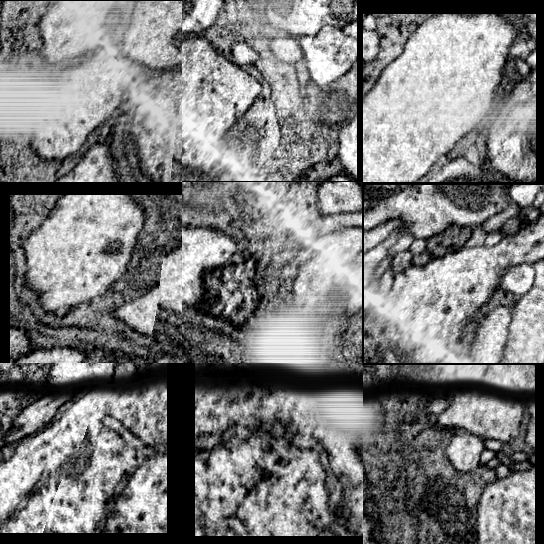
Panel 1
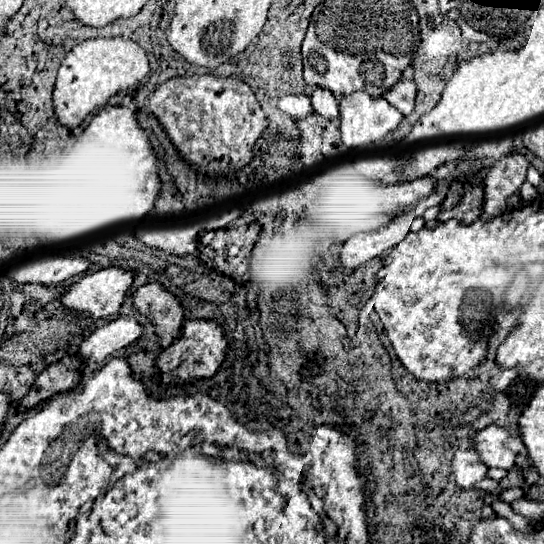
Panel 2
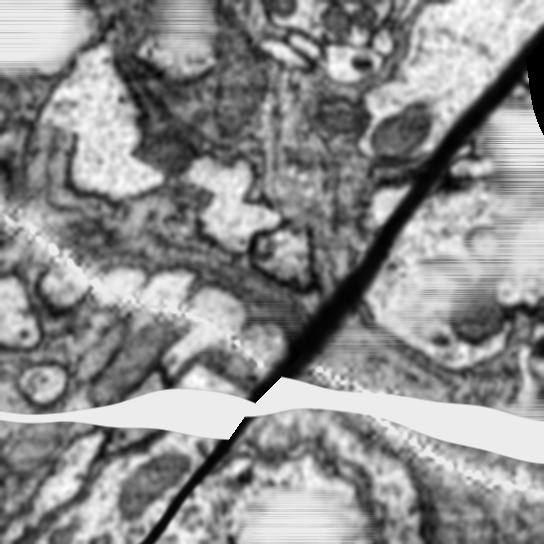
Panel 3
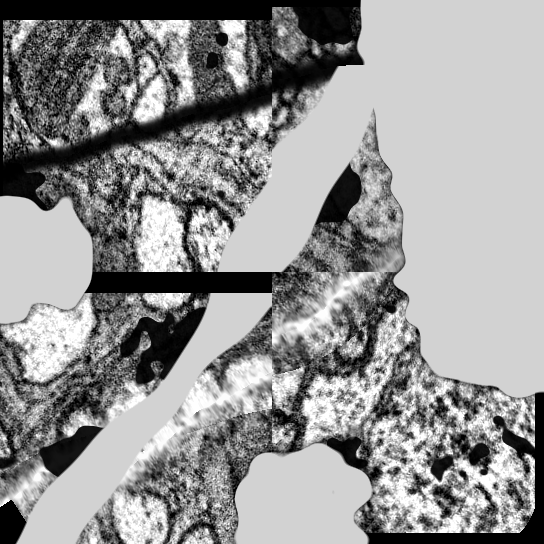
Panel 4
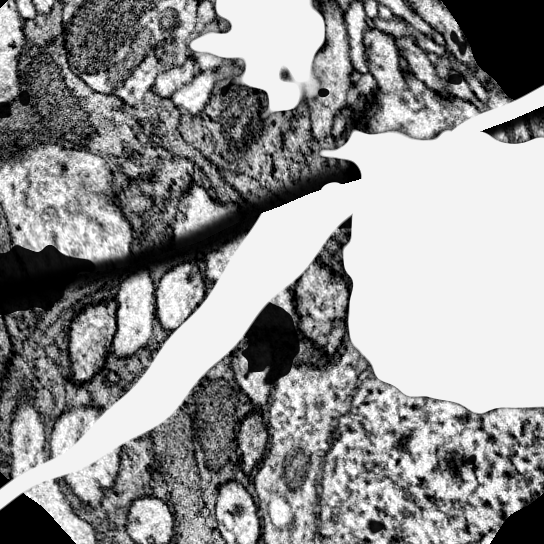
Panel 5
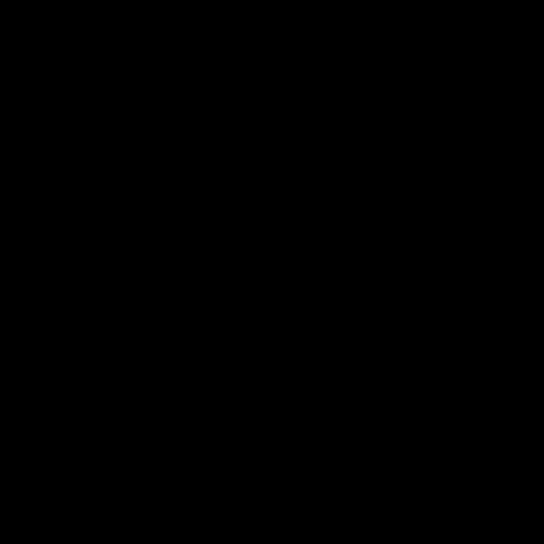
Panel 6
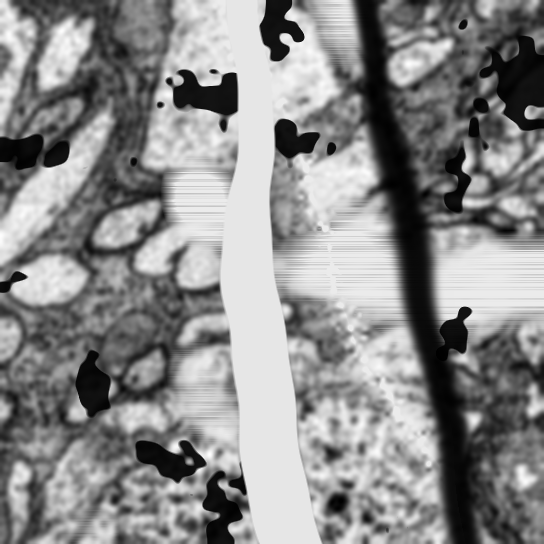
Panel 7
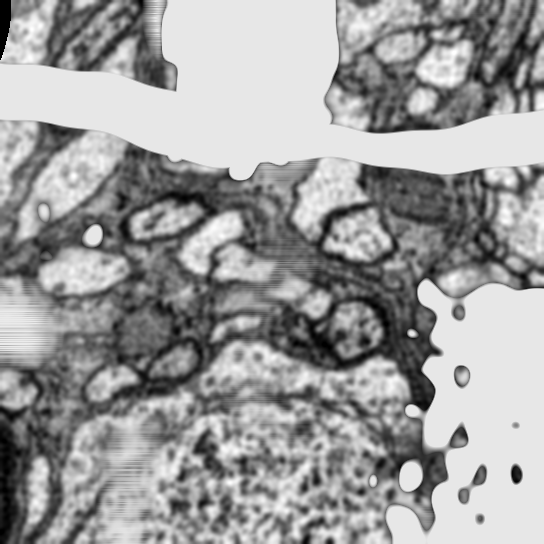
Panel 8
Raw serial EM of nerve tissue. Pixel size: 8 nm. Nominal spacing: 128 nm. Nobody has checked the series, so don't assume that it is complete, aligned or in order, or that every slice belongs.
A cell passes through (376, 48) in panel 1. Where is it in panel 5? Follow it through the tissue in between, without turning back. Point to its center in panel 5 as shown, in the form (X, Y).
(207, 11)

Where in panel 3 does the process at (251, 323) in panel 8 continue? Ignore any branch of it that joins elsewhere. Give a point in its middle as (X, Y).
(188, 346)

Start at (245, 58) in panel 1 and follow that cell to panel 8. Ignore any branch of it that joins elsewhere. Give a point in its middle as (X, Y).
(422, 101)

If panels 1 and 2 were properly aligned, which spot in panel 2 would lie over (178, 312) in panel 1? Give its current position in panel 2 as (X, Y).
(144, 259)

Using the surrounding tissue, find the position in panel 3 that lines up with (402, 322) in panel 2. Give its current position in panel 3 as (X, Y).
(391, 308)

